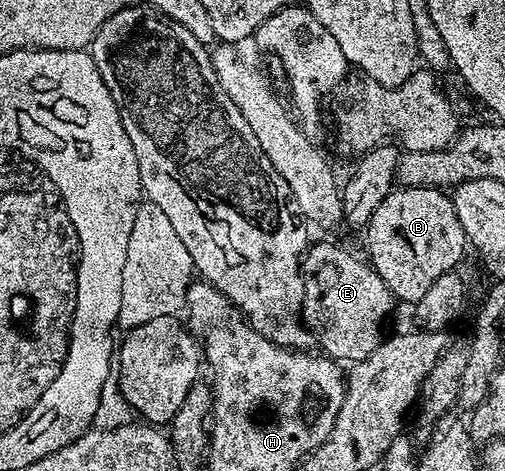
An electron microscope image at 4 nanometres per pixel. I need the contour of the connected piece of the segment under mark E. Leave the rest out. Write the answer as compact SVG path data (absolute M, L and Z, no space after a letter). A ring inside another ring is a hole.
M314 243L301 257L301 277L305 287L303 319L315 344L324 355L338 361L356 362L367 358L383 339L381 327L395 305L395 297L364 259L356 260L341 248Z

